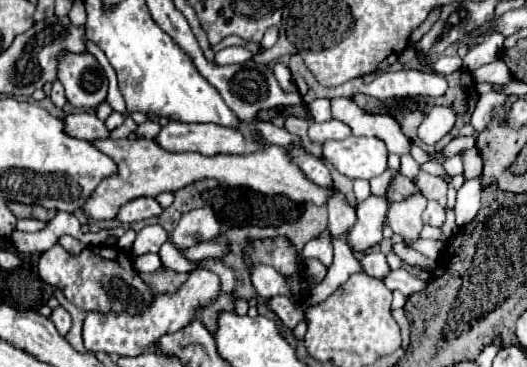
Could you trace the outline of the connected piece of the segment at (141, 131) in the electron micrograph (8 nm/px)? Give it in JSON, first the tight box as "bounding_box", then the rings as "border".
{"bounding_box":[136,120,160,138],"border":[[[146,120],[146,122],[140,124],[138,130],[136,130],[136,134],[138,134],[140,138],[154,138],[156,132],[160,132],[160,124],[158,124],[158,122],[152,122],[152,120]]]}

